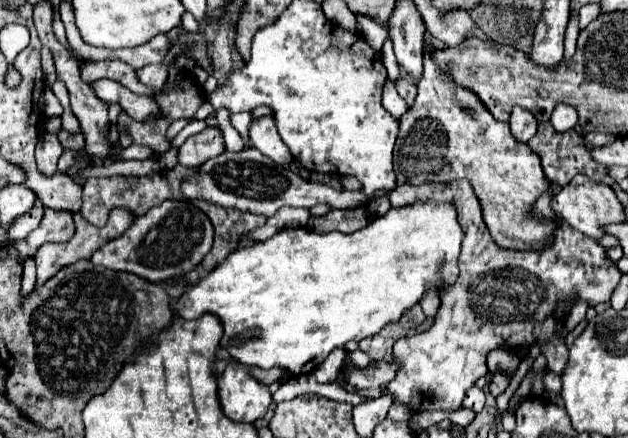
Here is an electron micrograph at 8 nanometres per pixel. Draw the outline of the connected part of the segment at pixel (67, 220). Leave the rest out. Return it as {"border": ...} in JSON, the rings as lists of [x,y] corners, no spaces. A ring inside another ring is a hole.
{"border":[[[44,209],[44,217],[38,229],[34,229],[28,239],[24,241],[16,241],[16,249],[20,251],[22,261],[30,255],[34,255],[38,251],[40,245],[56,241],[68,241],[74,235],[74,221],[72,221],[72,213],[64,213],[64,211],[56,211],[56,209]]]}

